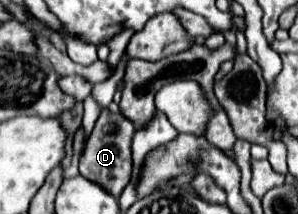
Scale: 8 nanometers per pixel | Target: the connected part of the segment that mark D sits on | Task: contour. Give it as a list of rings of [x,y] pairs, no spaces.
[[[103,109],[87,143],[83,149],[83,155],[79,159],[79,175],[87,177],[89,181],[101,185],[109,195],[119,197],[125,185],[131,181],[131,139],[133,139],[135,127],[125,117],[111,113],[109,109]]]

